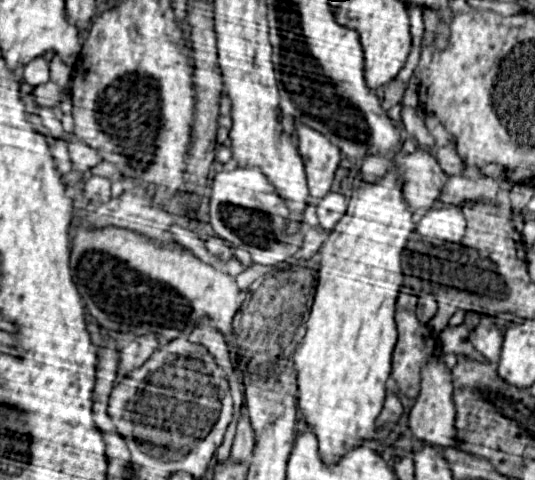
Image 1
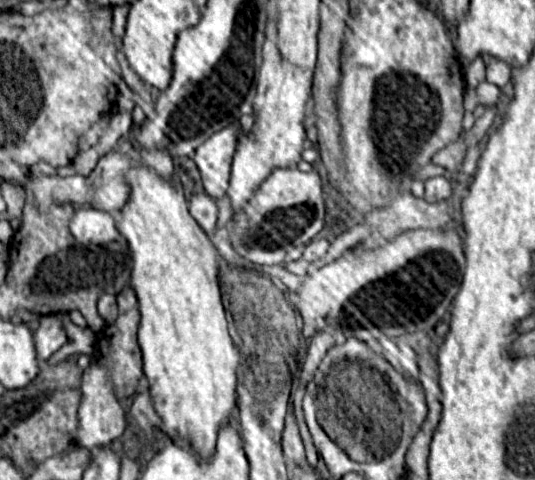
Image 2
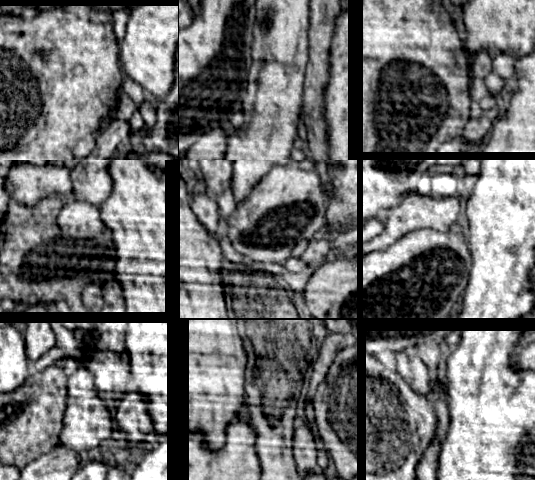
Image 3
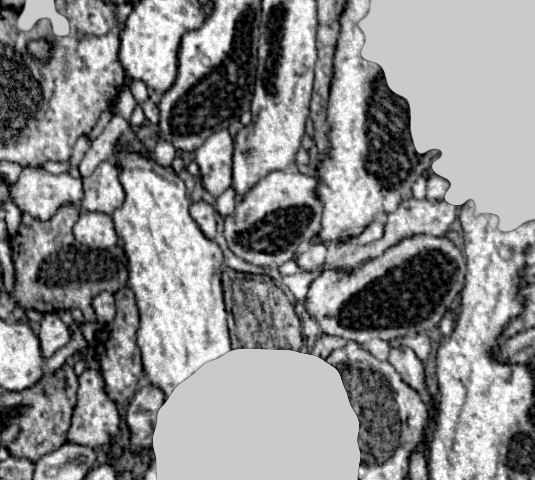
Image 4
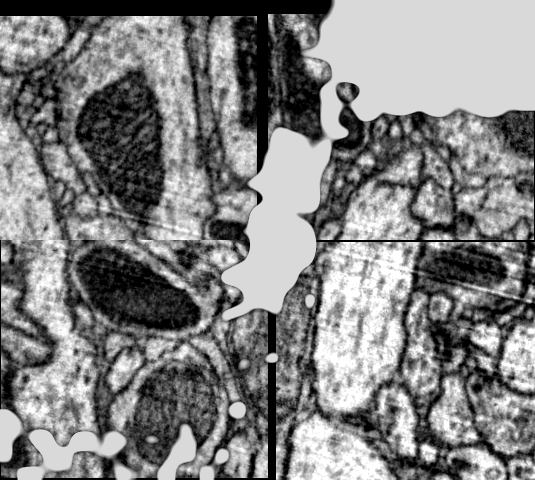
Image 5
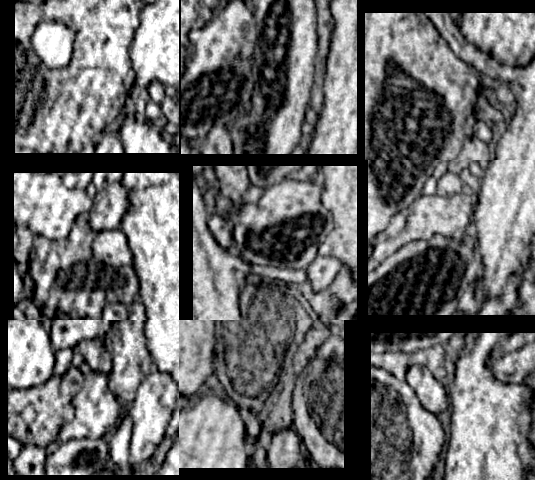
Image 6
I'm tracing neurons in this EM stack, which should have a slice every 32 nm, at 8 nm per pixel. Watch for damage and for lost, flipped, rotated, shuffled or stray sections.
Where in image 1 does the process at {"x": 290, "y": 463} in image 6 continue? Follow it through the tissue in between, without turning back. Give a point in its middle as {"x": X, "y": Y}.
{"x": 244, "y": 442}

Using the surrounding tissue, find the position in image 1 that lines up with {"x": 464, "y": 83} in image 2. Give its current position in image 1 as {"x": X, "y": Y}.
{"x": 70, "y": 83}

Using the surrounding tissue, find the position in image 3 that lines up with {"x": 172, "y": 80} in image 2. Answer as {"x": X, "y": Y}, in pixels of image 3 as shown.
{"x": 171, "y": 86}

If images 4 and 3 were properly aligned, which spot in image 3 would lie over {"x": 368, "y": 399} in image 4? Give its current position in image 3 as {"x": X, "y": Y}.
{"x": 377, "y": 410}

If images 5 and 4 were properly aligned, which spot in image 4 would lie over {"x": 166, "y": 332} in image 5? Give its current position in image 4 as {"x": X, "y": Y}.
{"x": 368, "y": 334}

